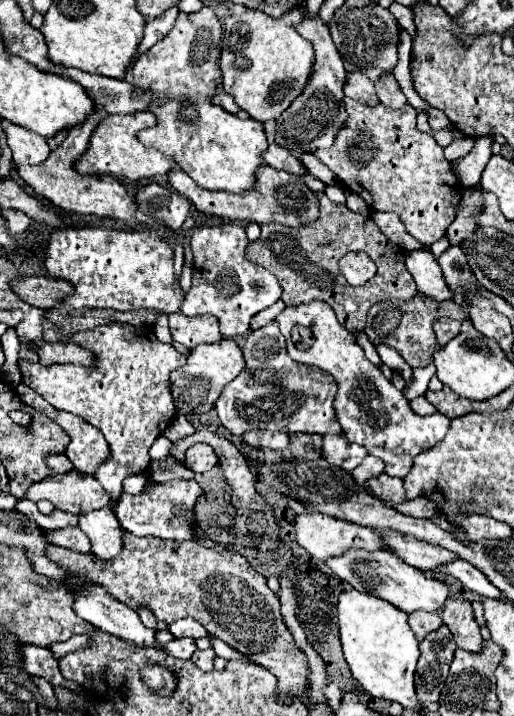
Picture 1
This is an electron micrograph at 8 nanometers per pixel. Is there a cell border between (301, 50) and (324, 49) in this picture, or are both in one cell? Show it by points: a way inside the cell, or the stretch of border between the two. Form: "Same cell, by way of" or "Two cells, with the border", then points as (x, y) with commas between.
Two cells, with the border (304, 90), (305, 84), (308, 84), (309, 76), (312, 75), (315, 59), (311, 42), (305, 40), (296, 31), (296, 25), (301, 22), (305, 14)

